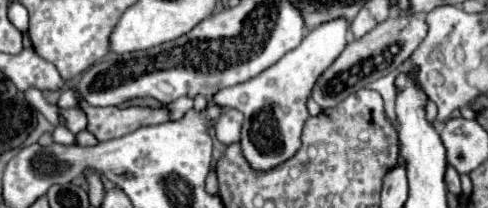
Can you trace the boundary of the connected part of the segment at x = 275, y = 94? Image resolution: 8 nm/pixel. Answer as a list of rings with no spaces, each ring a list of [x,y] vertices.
[[[344,19],[322,23],[276,65],[268,67],[246,83],[222,89],[218,95],[214,95],[214,103],[234,107],[244,113],[240,145],[244,159],[250,163],[250,167],[254,167],[254,171],[270,171],[286,163],[286,159],[292,159],[302,147],[302,127],[310,117],[306,111],[306,99],[310,99],[310,91],[318,81],[318,75],[322,75],[322,71],[326,71],[326,67],[330,67],[330,63],[346,47],[348,29],[350,25]]]

